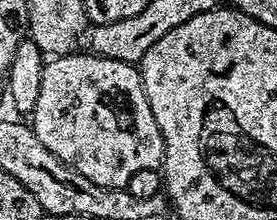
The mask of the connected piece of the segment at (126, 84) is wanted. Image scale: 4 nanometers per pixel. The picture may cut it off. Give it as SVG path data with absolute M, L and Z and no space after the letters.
M96 53L58 55L50 58L39 80L39 97L31 113L35 137L43 141L49 152L55 153L75 173L83 173L87 181L104 187L128 188L131 177L143 169L158 169L165 161L163 133L151 113L147 93L143 89L141 72L134 64L108 59Z

